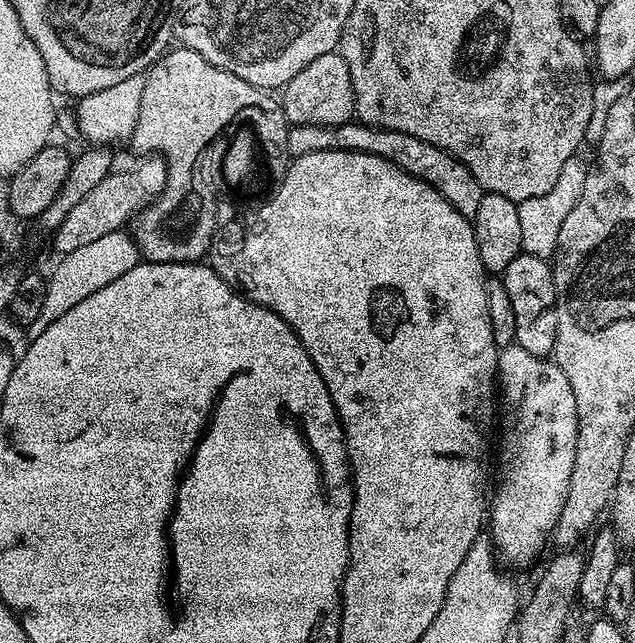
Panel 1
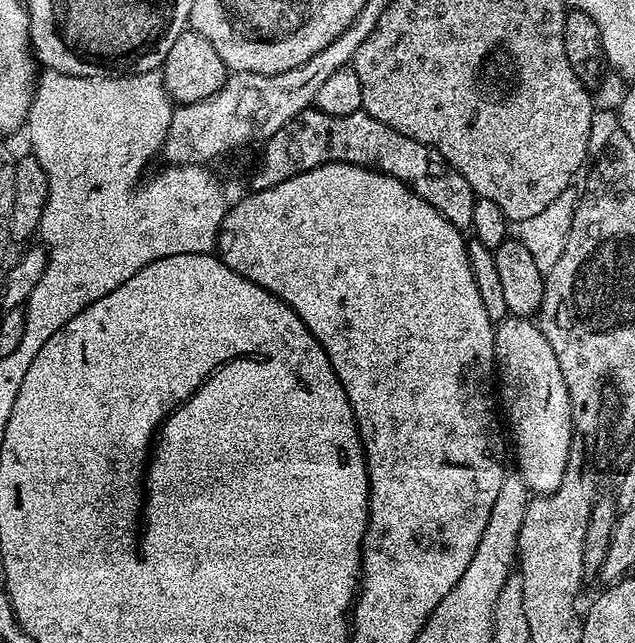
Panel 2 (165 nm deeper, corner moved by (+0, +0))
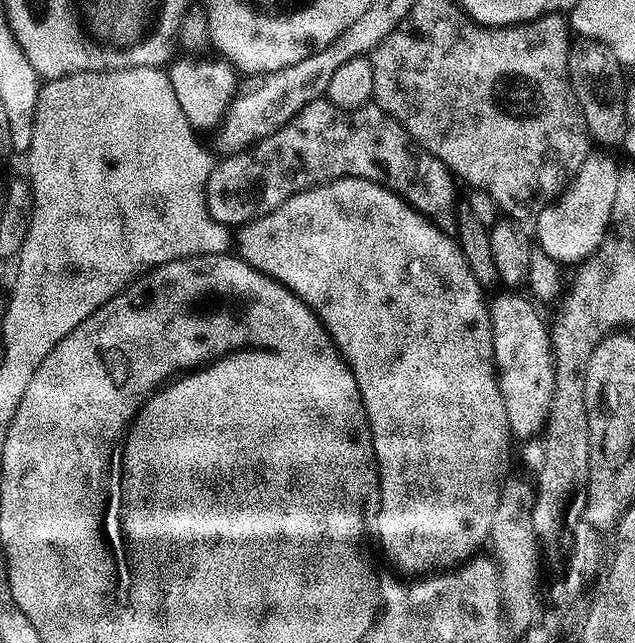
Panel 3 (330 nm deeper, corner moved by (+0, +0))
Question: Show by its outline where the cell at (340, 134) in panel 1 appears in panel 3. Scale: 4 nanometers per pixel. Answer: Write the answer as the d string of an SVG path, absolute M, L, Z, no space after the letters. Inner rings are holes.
M327 98L312 100L302 106L278 130L274 130L268 136L261 136L251 148L225 155L223 159L221 164L219 161L213 167L208 179L206 202L210 218L214 218L214 222L229 230L245 226L252 220L270 214L294 194L342 178L362 178L382 186L400 196L415 212L420 212L443 232L451 233L456 226L454 207L458 198L455 198L452 186L452 173L441 160L434 158L434 154L430 154L421 144L416 143L414 138L410 138L404 127L394 118L390 118L390 114L386 114L374 102L363 104L354 110L342 110L331 104Z

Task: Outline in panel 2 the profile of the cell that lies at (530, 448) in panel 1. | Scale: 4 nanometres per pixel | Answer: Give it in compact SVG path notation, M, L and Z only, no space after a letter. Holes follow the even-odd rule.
M523 316L508 317L495 325L494 354L498 373L498 400L506 424L512 427L510 444L516 447L520 476L532 494L547 494L562 486L572 445L570 394L558 358L542 334L539 323Z

